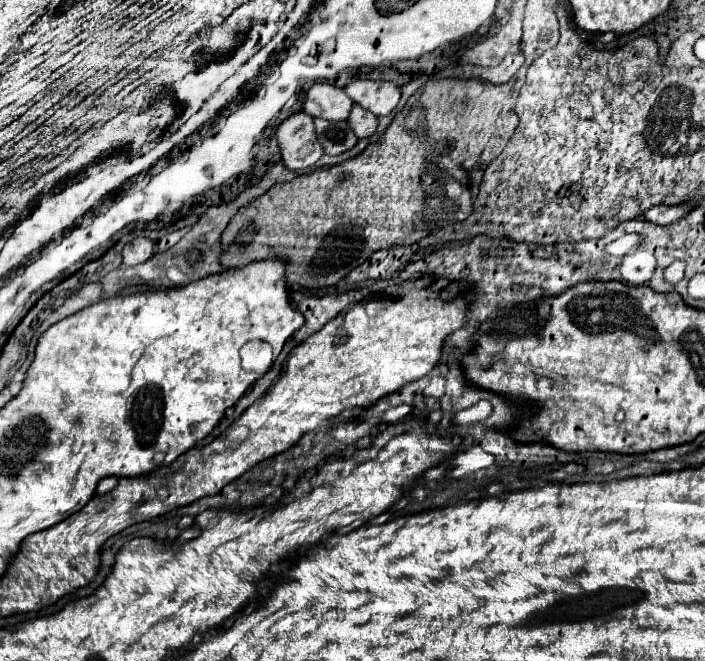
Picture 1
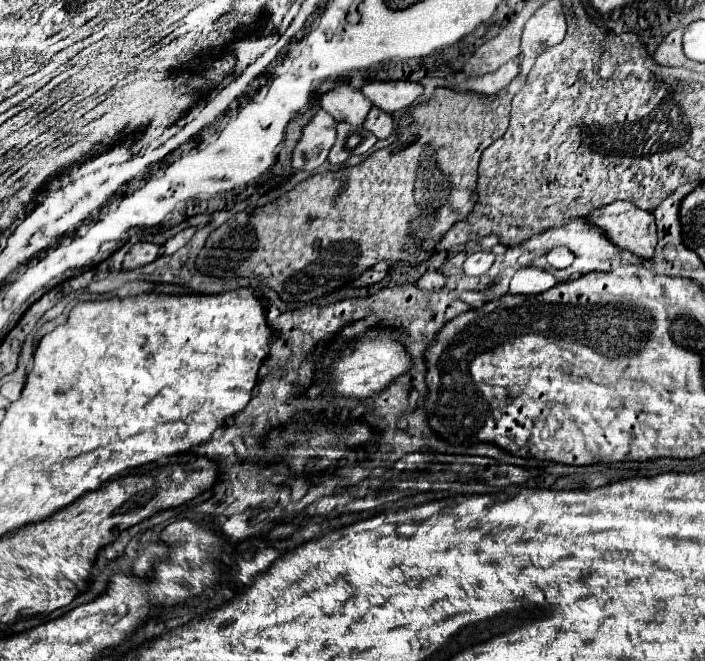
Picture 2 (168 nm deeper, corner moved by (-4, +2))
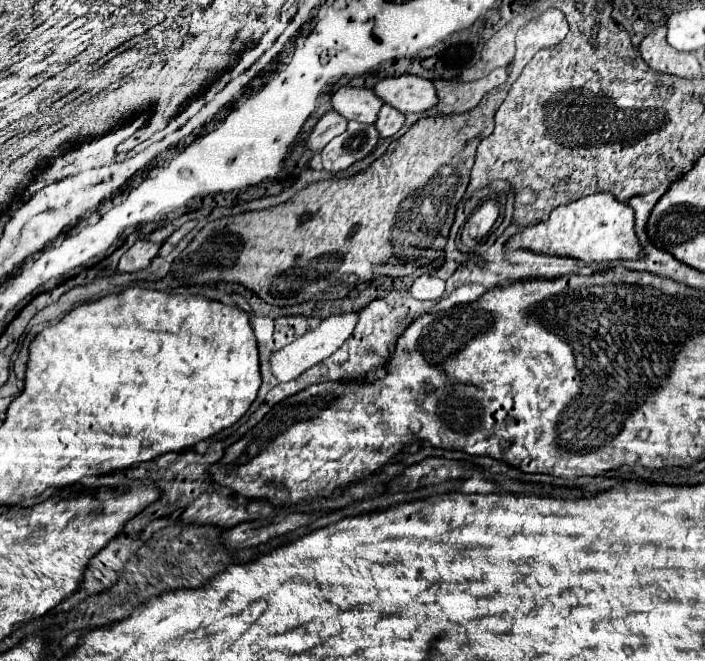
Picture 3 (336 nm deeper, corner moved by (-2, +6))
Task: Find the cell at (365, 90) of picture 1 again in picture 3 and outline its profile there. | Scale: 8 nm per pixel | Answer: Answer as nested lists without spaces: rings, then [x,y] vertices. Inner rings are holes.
[[[402,75],[380,81],[374,93],[402,113],[424,113],[438,103],[434,83],[418,75]]]

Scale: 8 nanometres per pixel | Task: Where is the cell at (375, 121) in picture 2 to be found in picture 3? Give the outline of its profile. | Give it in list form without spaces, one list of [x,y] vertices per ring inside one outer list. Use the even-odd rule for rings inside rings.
[[[384,105],[380,109],[380,115],[378,115],[378,121],[374,123],[376,129],[380,131],[380,137],[392,137],[394,133],[398,133],[398,129],[404,125],[404,113],[400,113],[398,109],[394,109],[392,105]]]

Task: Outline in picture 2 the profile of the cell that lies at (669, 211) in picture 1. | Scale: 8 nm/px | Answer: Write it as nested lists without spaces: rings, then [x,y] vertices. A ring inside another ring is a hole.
[[[614,201],[592,211],[588,221],[604,229],[618,247],[628,249],[638,257],[652,257],[654,249],[644,249],[656,245],[656,223],[652,211],[642,211],[628,201]]]

